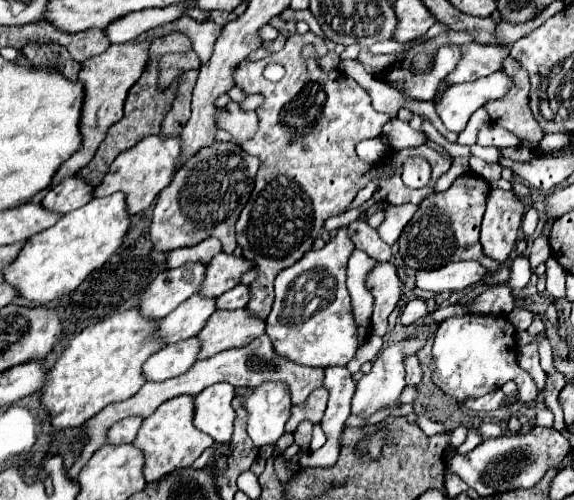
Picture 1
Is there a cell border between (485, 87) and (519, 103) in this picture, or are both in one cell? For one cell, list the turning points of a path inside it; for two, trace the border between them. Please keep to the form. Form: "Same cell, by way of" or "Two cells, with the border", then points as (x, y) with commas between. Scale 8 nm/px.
Two cells, with the border (485, 107), (486, 103), (504, 98), (505, 94), (508, 94), (516, 87), (513, 77), (509, 76), (503, 69)

